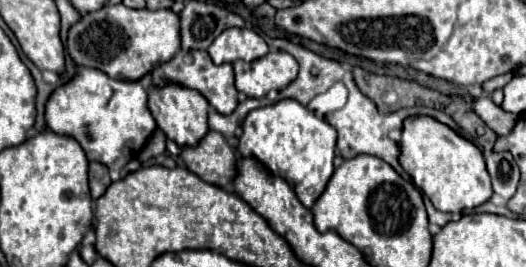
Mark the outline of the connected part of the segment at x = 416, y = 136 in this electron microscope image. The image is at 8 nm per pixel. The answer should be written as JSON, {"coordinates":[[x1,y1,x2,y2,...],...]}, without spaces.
{"coordinates":[[430,116,406,118,400,142,400,164,412,176,414,184,430,198,436,210,472,210,488,202,492,196,490,174,486,170,480,148]]}

